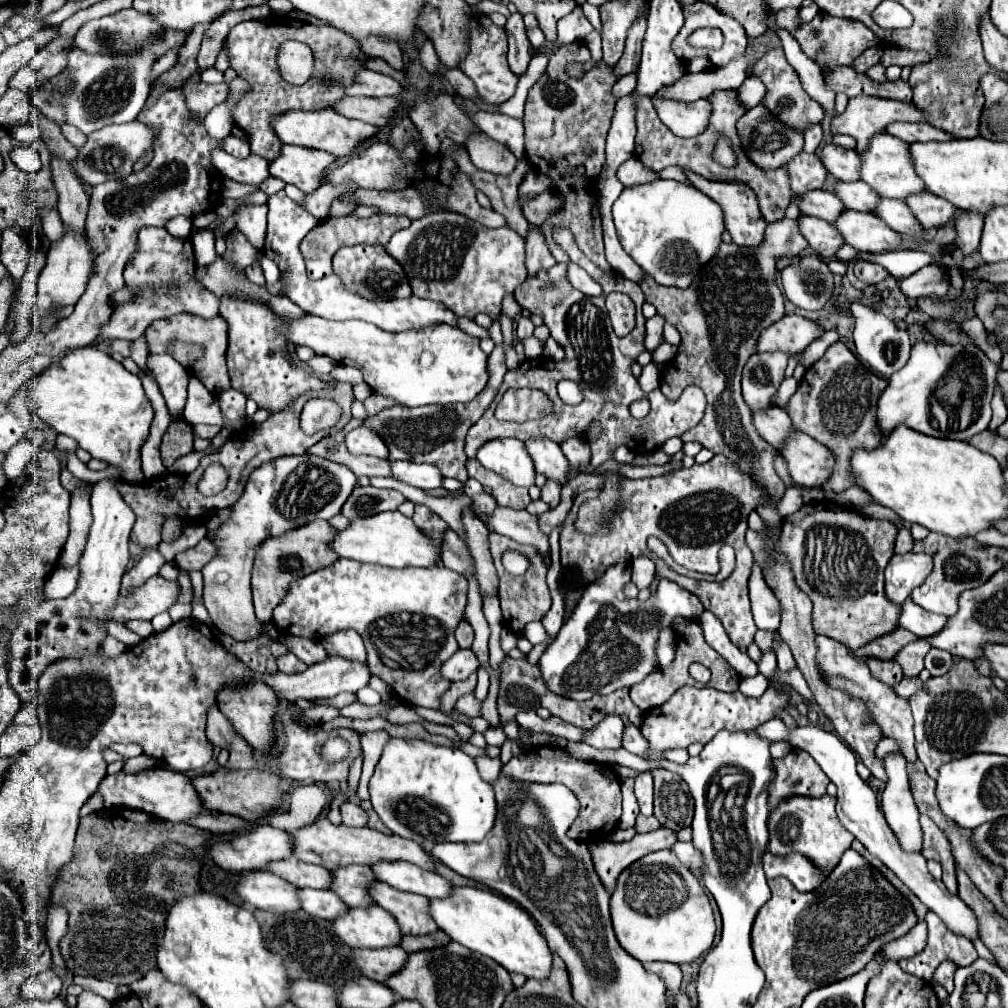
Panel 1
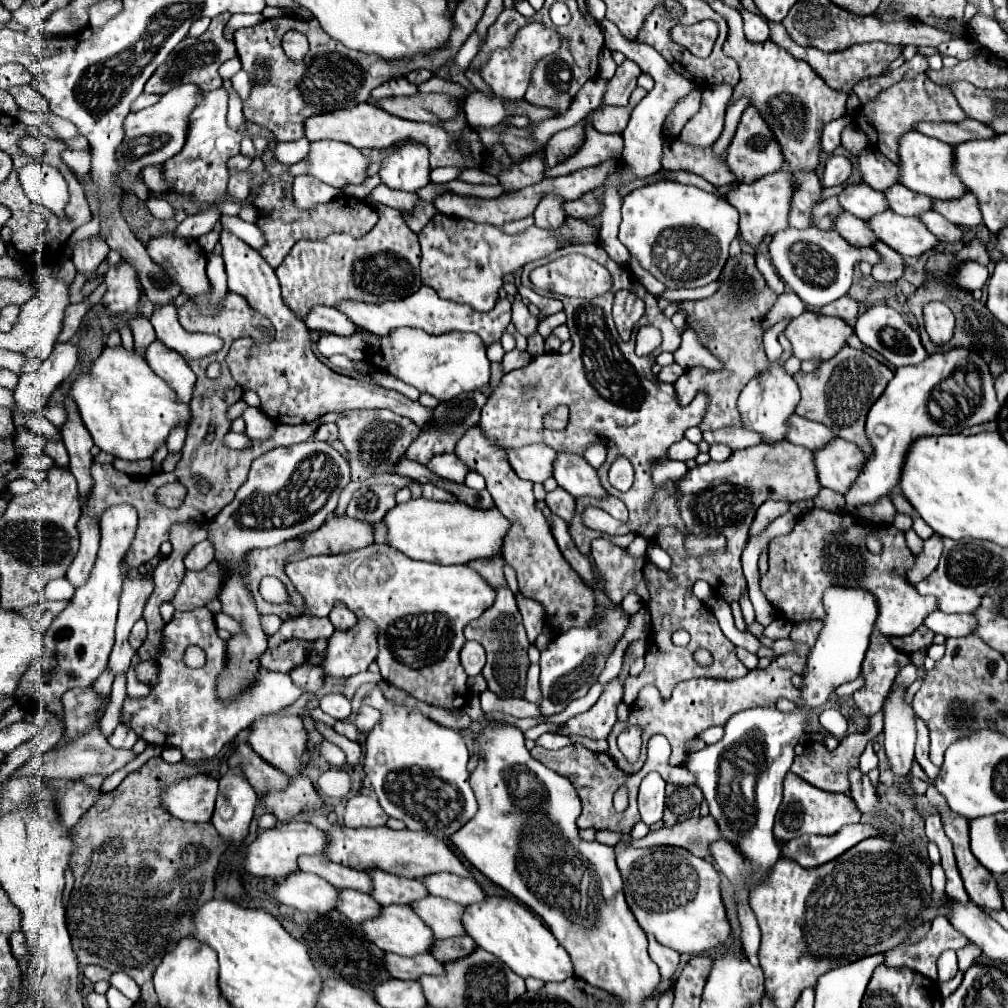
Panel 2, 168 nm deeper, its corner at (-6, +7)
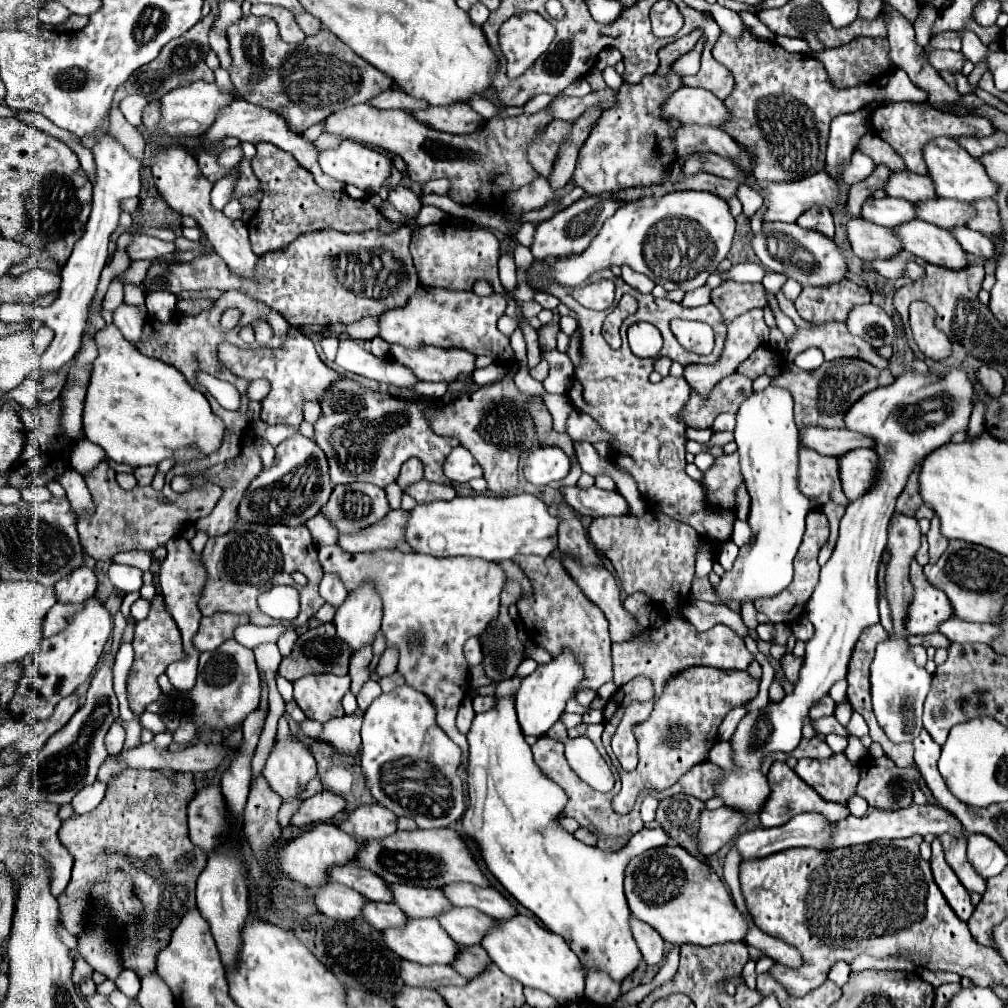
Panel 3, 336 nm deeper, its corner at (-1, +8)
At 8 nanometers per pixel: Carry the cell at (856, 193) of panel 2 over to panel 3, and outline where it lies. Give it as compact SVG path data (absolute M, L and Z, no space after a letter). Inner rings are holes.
M891 196L887 198L867 198L863 204L863 218L881 226L899 228L901 224L907 224L917 218L917 208L913 202L907 200L895 200Z

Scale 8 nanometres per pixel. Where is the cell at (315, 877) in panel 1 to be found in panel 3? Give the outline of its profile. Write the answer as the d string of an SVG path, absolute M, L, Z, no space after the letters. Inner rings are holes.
M335 866L329 872L329 878L333 882L341 882L345 886L355 888L363 896L367 896L373 902L393 902L393 892L389 884L379 878L375 872L369 872L359 866Z

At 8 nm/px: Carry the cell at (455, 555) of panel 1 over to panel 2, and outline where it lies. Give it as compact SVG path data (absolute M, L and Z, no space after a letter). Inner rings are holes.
M502 557L476 559L476 561L468 563L468 567L476 569L492 587L504 587L506 585L506 579L504 579L504 573L502 573L502 565L504 565Z

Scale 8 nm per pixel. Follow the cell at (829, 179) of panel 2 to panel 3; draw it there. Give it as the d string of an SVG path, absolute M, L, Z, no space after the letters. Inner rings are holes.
M859 150L853 154L853 158L843 168L839 168L843 182L847 182L847 184L857 184L857 182L869 178L873 170L875 170L875 162Z

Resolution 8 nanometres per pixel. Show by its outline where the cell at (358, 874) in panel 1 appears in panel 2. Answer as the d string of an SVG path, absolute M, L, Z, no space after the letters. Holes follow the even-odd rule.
M378 867L368 869L370 881L372 881L372 891L370 897L380 903L380 905L408 905L416 901L416 897L426 897L428 891L418 879L406 879L398 877L392 873L386 873Z

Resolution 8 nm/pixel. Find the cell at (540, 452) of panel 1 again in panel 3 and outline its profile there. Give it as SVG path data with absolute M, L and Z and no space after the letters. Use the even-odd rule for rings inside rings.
M579 486L561 488L565 502L583 516L601 518L601 516L627 516L629 504L619 492L605 492L597 486L581 490Z

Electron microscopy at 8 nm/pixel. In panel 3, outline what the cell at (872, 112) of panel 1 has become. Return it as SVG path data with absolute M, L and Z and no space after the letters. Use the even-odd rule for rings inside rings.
M895 102L895 104L881 104L885 110L873 114L873 128L877 134L891 144L905 160L907 170L915 174L927 176L927 164L923 160L923 146L939 136L947 138L961 138L961 136L991 136L995 132L993 124L989 120L977 118L977 116L957 116L957 114L947 114L941 112L929 104L915 104L915 102Z

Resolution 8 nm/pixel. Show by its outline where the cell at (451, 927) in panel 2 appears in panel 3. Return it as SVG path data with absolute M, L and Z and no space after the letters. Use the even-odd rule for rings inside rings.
M451 908L437 918L447 934L461 946L481 944L483 936L495 926L495 918L475 910L475 908Z

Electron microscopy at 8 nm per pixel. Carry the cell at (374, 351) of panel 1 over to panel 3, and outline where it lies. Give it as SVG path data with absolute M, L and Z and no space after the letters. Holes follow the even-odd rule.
M391 346L391 356L411 368L419 380L441 382L455 380L459 374L471 374L475 370L475 356L457 348L399 348Z

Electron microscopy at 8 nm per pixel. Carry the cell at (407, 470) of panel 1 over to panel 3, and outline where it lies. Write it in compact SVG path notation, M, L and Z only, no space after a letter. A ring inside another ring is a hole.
M463 446L455 448L447 456L447 460L443 464L443 470L445 470L447 478L451 482L455 482L455 484L465 484L465 482L469 482L473 478L481 478L483 476L483 468L475 462L471 452L467 448L463 448Z

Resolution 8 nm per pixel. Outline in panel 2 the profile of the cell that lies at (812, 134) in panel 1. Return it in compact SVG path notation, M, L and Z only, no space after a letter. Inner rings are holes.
M844 117L844 119L830 121L828 125L824 125L820 145L822 145L822 149L824 149L826 153L832 153L832 151L840 145L840 133L842 133L844 127L846 127L846 117Z

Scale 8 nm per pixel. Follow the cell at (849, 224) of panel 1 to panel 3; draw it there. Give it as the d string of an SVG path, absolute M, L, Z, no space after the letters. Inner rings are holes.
M913 220L913 224L903 224L895 230L903 242L903 248L929 264L943 268L967 268L969 258L961 244L949 230L943 230L935 224Z

